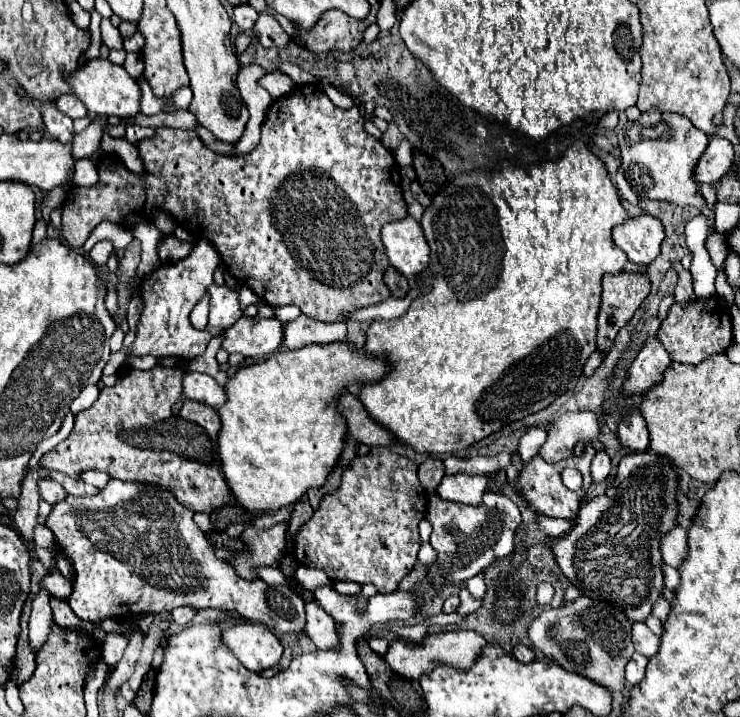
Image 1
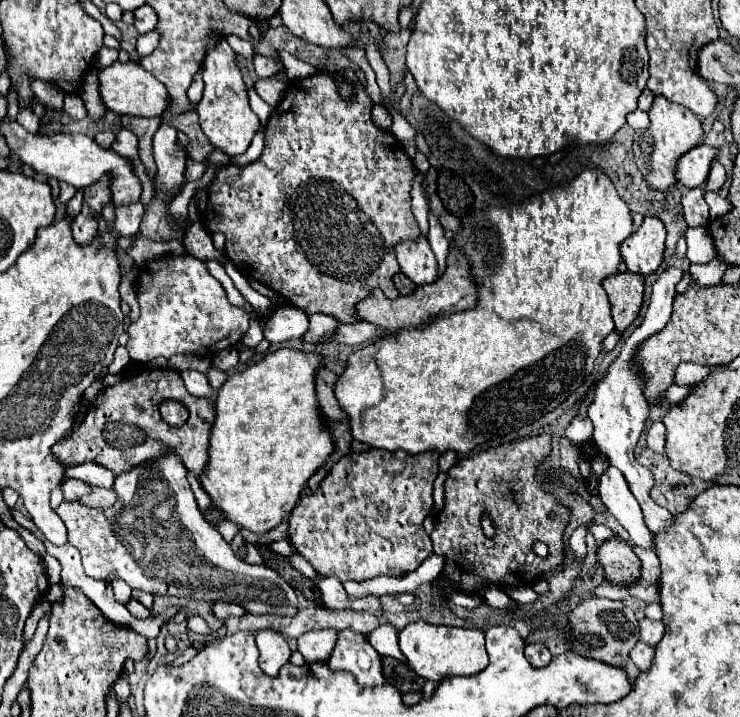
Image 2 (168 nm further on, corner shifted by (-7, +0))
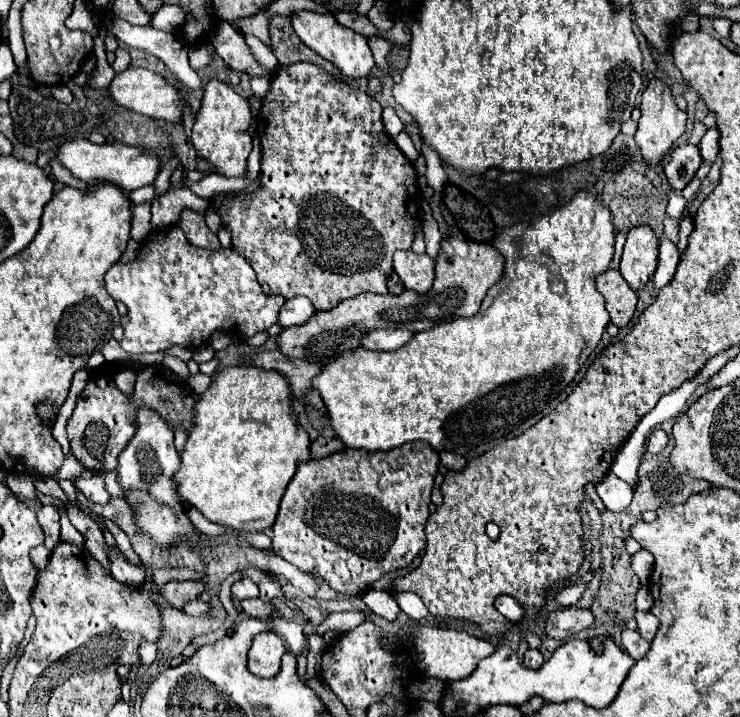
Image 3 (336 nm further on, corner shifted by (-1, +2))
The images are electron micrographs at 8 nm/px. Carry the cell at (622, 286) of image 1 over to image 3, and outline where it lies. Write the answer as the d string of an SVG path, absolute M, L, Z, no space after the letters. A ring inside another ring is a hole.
M608 269L604 275L596 277L596 289L606 299L606 309L610 313L610 321L616 327L624 327L630 323L632 313L636 309L636 291L624 281L618 269Z

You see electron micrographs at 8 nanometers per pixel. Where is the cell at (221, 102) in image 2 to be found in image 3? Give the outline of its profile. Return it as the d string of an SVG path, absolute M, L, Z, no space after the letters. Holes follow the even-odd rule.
M210 79L204 87L202 105L196 113L196 123L192 129L194 149L208 159L216 171L224 177L240 177L246 173L246 159L252 151L252 137L248 127L252 123L252 113L248 99L238 95L228 83L220 79Z

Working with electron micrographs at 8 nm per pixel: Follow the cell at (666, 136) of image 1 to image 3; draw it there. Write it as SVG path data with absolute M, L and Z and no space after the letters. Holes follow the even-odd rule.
M652 79L648 83L648 87L644 89L640 109L642 109L642 117L638 121L638 129L636 129L634 139L636 139L636 145L640 147L640 153L642 153L644 161L650 163L650 165L656 165L656 163L662 161L662 157L666 153L670 153L674 141L686 133L688 115L676 107L676 103L672 101L668 85L658 81L658 79Z

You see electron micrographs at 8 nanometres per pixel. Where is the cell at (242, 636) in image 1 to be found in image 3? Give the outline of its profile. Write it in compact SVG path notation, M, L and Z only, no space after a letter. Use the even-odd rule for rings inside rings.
M272 631L258 633L248 651L250 673L254 673L256 677L274 677L280 669L280 659L284 651L286 651L284 641L276 633Z

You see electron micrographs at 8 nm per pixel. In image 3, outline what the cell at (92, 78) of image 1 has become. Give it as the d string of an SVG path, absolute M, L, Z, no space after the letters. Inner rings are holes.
M128 67L126 71L118 73L112 83L110 83L110 95L112 99L130 111L142 113L152 119L166 119L166 121L180 121L180 105L182 105L182 95L178 89L174 89L162 75L148 71L148 69L132 69Z

